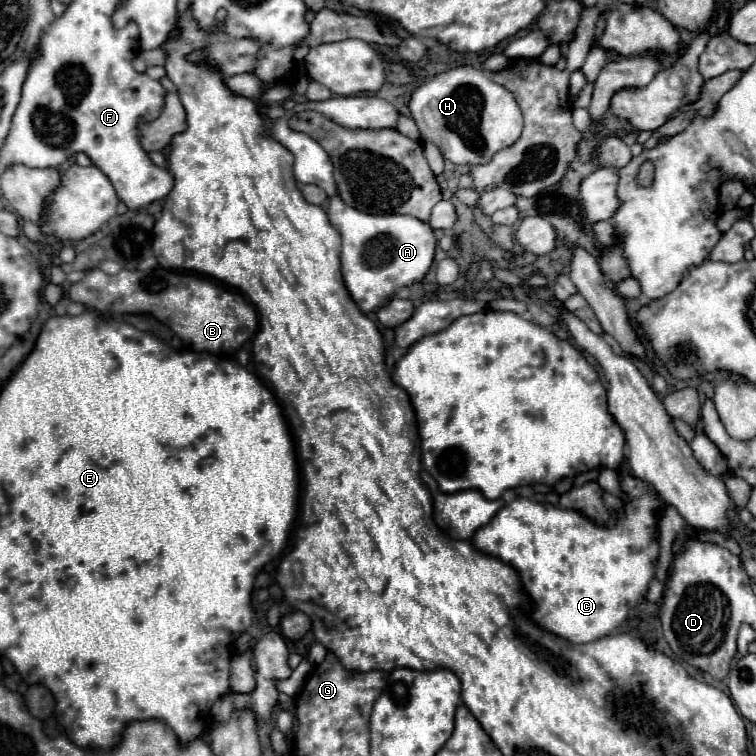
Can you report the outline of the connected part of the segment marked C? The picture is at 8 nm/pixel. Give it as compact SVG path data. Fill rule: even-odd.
M624 474L622 488L628 492L630 502L624 506L624 516L620 516L620 522L612 530L596 526L590 522L590 518L574 510L562 510L548 504L538 504L528 498L516 498L498 510L492 522L482 526L472 538L472 546L476 550L502 560L518 572L520 584L532 600L530 620L572 644L592 642L620 626L640 600L642 592L648 588L648 582L654 574L654 560L658 558L654 526L658 524L656 512L662 504L658 502L656 492L634 476Z

